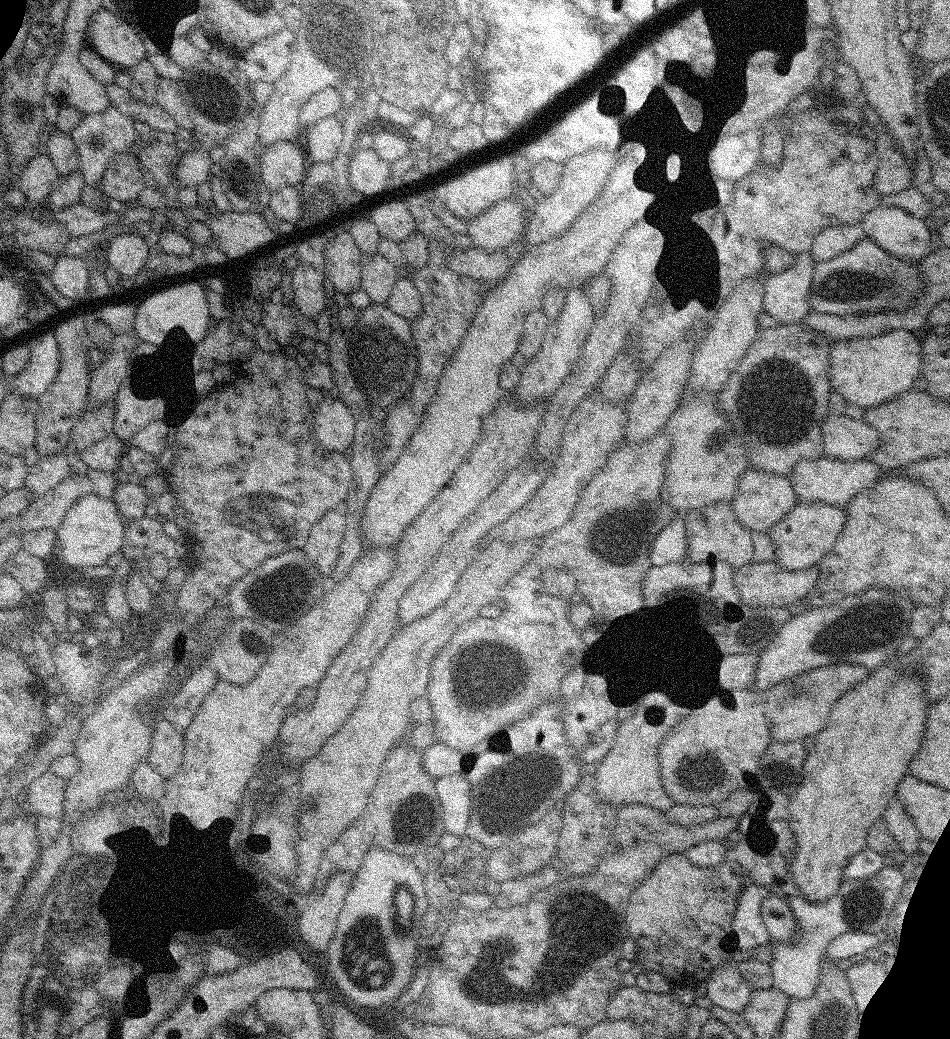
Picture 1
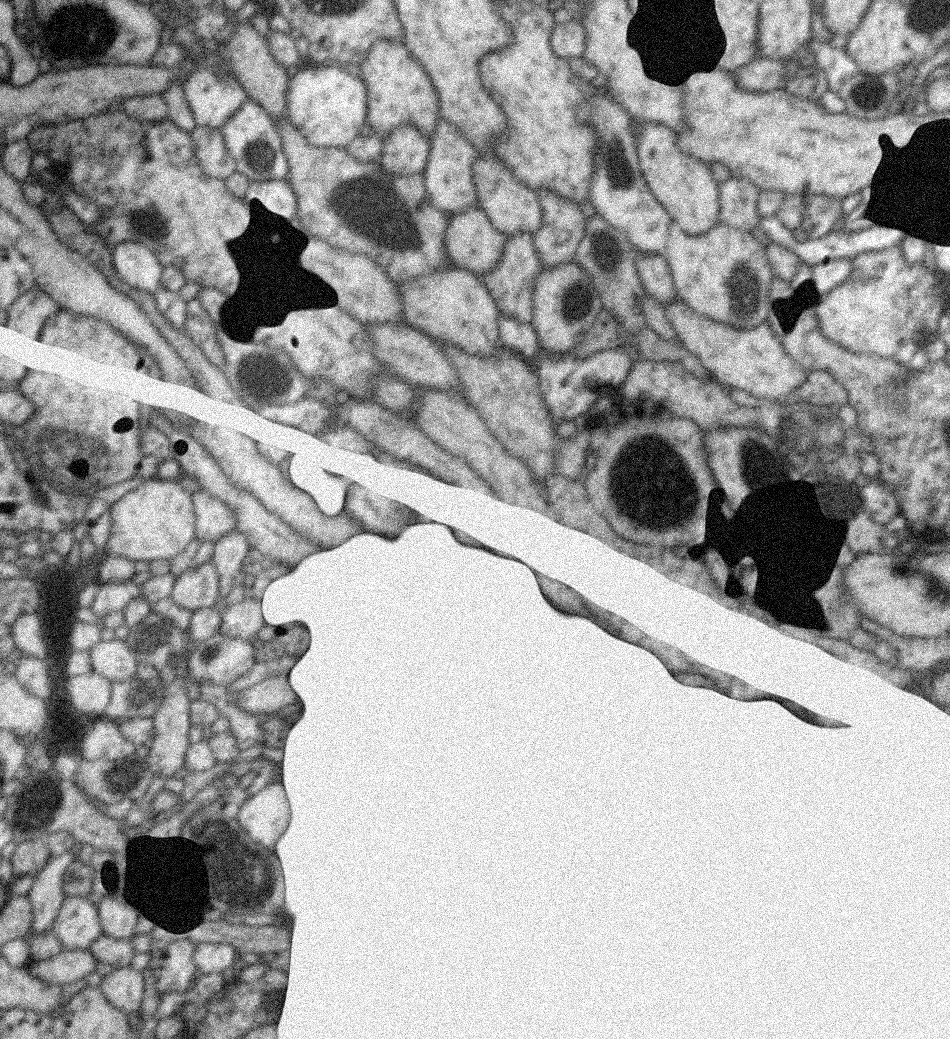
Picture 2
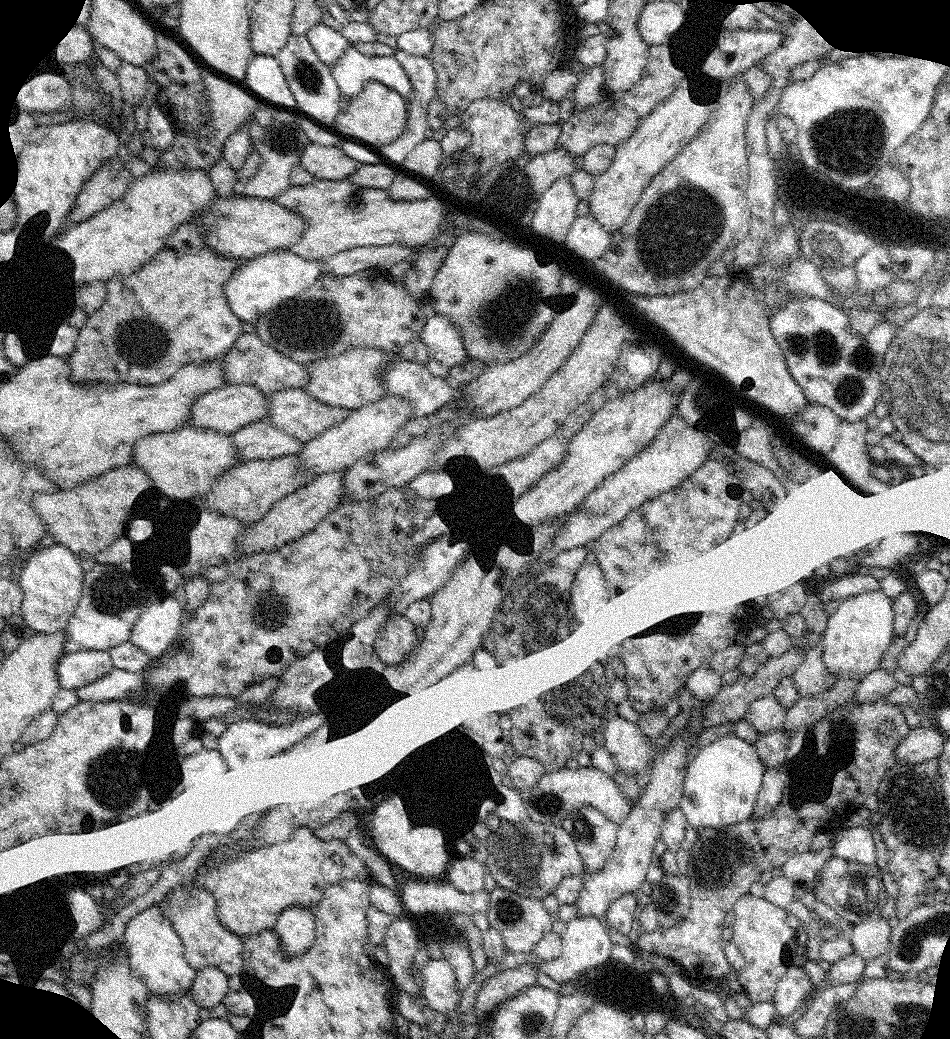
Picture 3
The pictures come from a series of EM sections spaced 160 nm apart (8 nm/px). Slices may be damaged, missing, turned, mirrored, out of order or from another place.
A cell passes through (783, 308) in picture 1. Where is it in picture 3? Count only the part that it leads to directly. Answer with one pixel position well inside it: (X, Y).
(155, 629)

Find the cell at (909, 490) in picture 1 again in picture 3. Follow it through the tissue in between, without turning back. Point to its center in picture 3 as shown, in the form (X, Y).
(175, 310)

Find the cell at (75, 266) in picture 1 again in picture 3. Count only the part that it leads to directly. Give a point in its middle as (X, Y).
(854, 842)

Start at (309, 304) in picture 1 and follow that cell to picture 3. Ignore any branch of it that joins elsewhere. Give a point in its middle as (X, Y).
(630, 748)

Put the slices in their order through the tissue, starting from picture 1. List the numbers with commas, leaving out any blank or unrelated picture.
1, 2, 3

